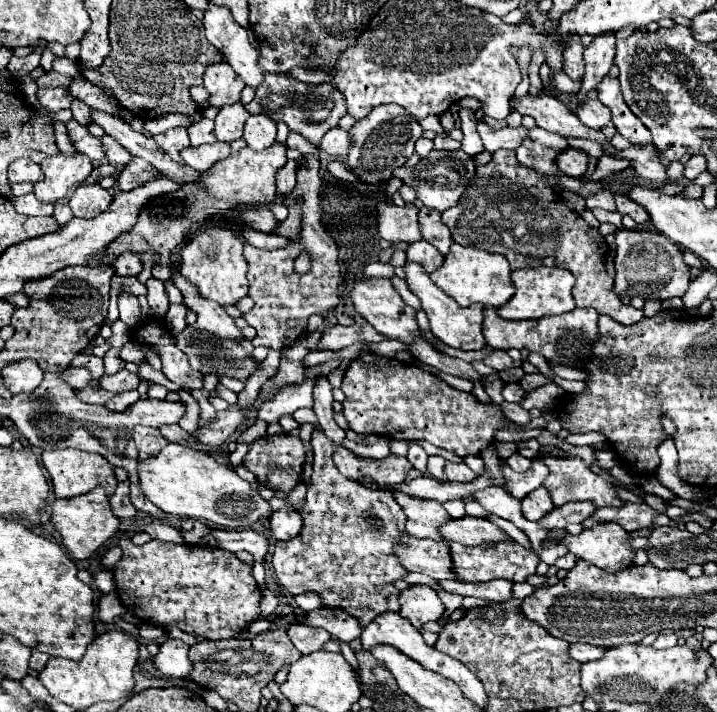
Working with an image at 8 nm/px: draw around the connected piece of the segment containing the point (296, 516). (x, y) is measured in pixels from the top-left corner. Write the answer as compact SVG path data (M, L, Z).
M282 506L270 518L270 530L274 540L290 540L298 534L296 526L302 526L302 516L292 506Z

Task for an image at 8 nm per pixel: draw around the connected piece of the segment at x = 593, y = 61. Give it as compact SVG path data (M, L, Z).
M606 32L602 36L596 36L592 44L584 50L584 62L586 72L582 78L582 90L576 94L576 98L582 102L586 100L586 94L598 86L598 80L608 74L612 62L616 56L616 36L614 32Z

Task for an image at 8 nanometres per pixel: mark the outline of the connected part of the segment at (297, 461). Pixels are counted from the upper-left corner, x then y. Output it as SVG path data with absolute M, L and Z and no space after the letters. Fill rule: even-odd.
M278 434L278 436L264 436L260 440L254 440L250 444L250 450L244 458L244 466L268 488L278 488L284 494L290 494L290 490L296 486L300 472L304 464L304 444L298 436L290 434Z

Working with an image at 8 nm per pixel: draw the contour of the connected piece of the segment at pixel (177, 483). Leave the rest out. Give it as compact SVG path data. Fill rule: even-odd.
M170 442L158 456L140 462L138 474L144 496L162 512L174 516L208 520L224 530L248 530L272 514L268 500L264 500L250 482L242 480L228 464L204 450Z

